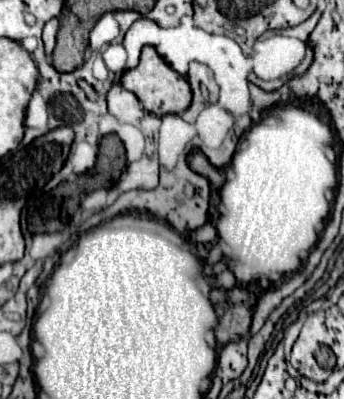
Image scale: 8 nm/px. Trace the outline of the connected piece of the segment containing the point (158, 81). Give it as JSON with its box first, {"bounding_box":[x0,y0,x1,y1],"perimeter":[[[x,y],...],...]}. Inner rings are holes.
{"bounding_box":[120,46,192,116],"perimeter":[[[144,46],[142,54],[140,54],[140,62],[136,68],[126,70],[120,78],[120,84],[130,90],[132,94],[138,96],[140,104],[144,106],[144,110],[156,114],[156,116],[164,116],[164,114],[182,114],[190,100],[192,100],[192,90],[186,82],[184,76],[180,76],[178,72],[174,72],[156,52],[154,46]]]}

